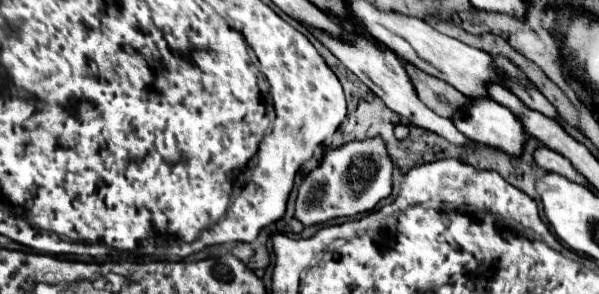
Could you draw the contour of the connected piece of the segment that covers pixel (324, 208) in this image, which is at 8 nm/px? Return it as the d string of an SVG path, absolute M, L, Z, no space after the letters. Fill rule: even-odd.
M371 137L343 147L325 147L321 165L313 169L301 183L297 195L297 219L303 225L325 223L335 217L351 217L375 209L375 205L393 191L393 161L383 139Z

